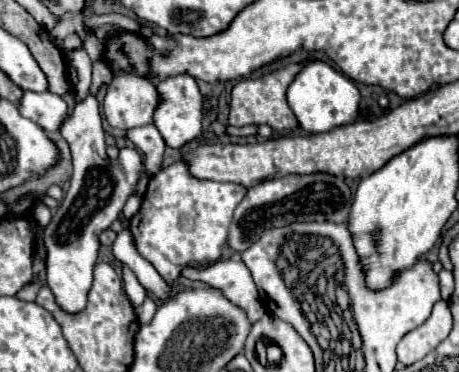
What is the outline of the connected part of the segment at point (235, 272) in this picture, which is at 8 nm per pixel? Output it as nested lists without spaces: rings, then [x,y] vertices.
[[[218,260],[206,268],[182,268],[184,278],[200,280],[212,288],[224,292],[224,296],[236,306],[244,308],[248,318],[256,322],[264,314],[264,306],[260,304],[260,296],[256,284],[248,272],[248,268],[240,260]]]

